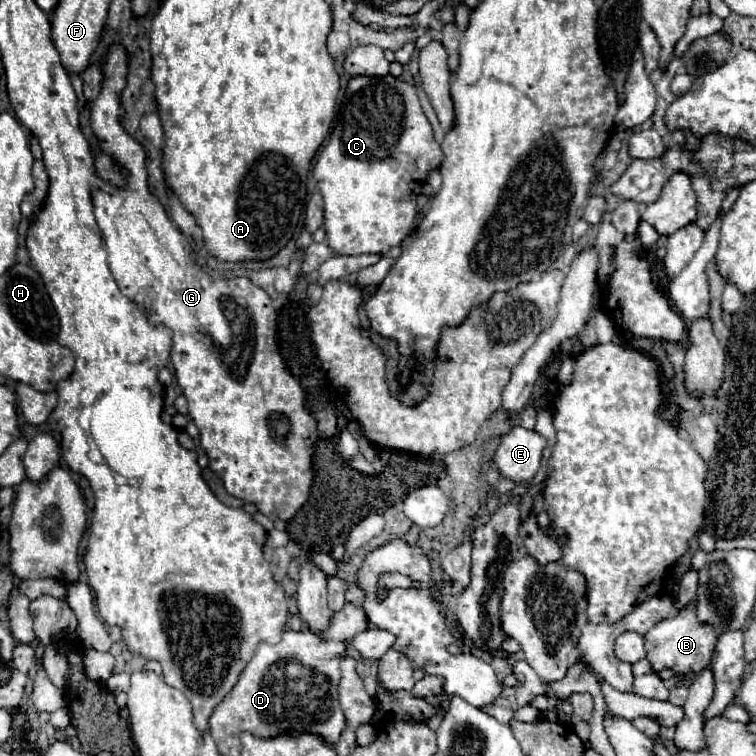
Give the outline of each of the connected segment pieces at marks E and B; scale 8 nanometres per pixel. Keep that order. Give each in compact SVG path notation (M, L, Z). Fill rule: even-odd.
M513 426L501 436L493 462L501 474L513 482L531 480L541 466L545 438L535 430Z
M689 604L689 606L681 608L675 616L657 622L657 626L653 626L645 634L647 660L651 662L655 672L659 672L663 668L671 668L677 674L699 674L703 668L709 666L717 638L719 638L717 630L713 630L713 626L701 622L697 618L695 604Z

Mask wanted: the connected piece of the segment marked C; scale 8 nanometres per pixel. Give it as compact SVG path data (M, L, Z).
M355 76L349 80L339 112L333 120L333 132L327 144L321 148L313 178L323 196L325 210L325 232L329 246L341 256L353 254L387 254L397 246L413 228L417 196L425 182L427 172L441 168L443 152L441 144L433 138L433 128L421 108L417 90L413 84L393 78Z

